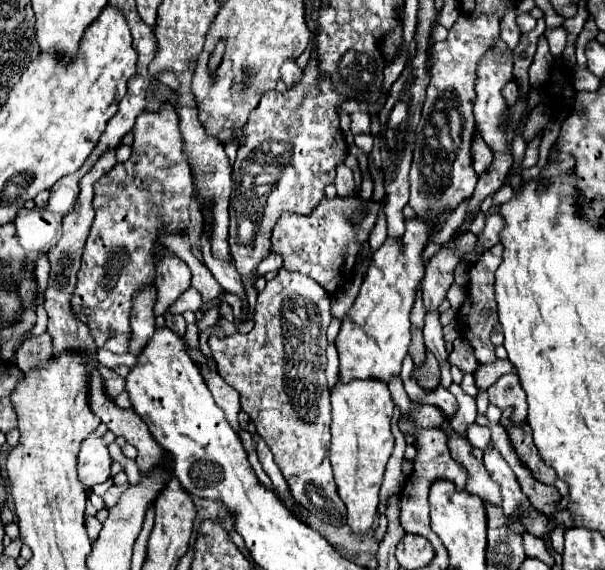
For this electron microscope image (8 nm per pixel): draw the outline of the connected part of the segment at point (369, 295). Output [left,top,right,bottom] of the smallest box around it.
[335,217,431,383]

